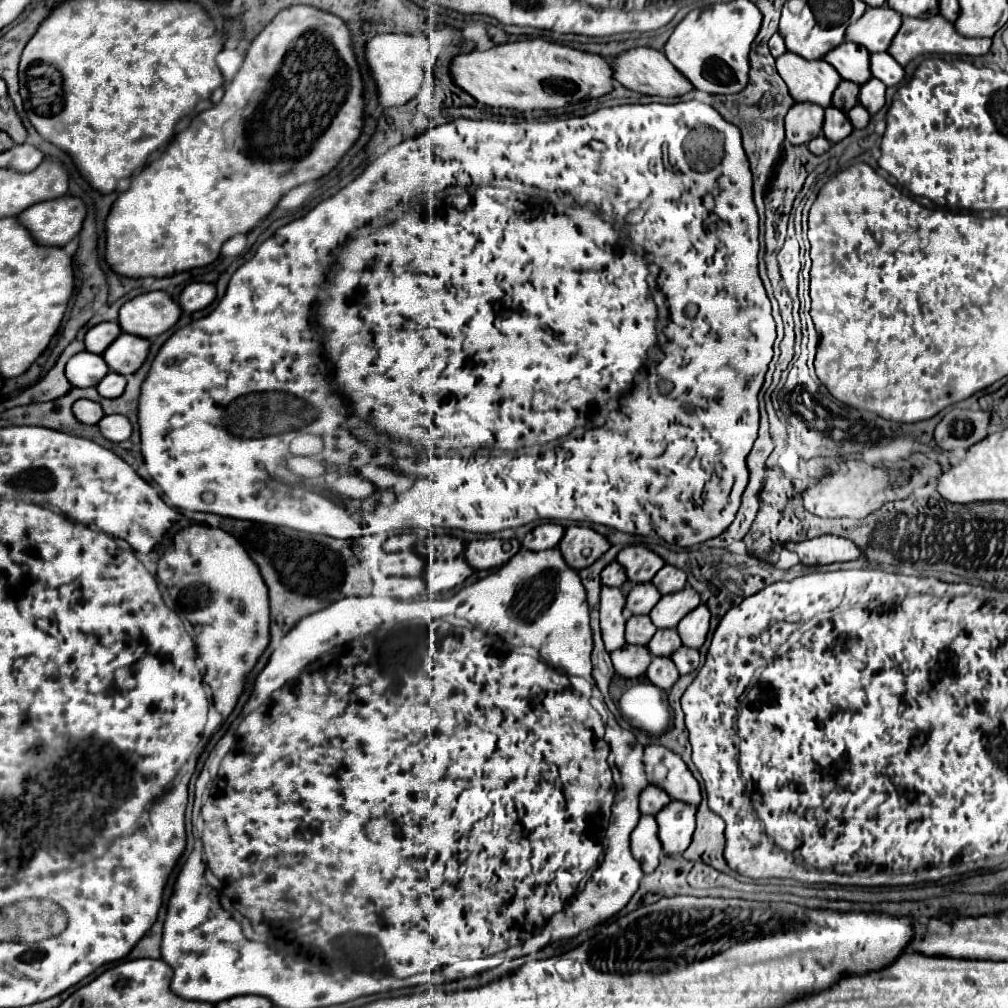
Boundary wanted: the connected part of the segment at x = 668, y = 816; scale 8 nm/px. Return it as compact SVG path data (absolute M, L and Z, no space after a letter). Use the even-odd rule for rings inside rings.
M674 800L668 804L668 808L664 808L664 812L660 812L660 816L656 816L658 838L666 856L682 854L690 846L694 832L694 814L696 808Z

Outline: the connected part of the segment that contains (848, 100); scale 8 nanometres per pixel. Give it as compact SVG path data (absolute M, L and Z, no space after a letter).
M842 80L840 86L836 88L834 96L832 96L832 104L844 112L848 112L850 108L854 108L858 104L858 94L860 94L860 86L848 80Z

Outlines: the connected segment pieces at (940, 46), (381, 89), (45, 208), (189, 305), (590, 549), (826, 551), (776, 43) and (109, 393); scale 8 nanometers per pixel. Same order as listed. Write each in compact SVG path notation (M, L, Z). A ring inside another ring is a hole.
M932 16L932 18L904 18L900 26L900 34L896 34L896 40L892 40L888 52L896 58L898 64L906 66L910 60L922 54L960 54L960 56L982 56L990 50L992 40L990 38L966 38L958 34L952 22L944 20L944 16Z
M380 34L366 44L366 64L378 90L382 108L392 108L412 100L424 84L424 54L428 40L424 34ZM398 90L398 92L392 92Z
M62 196L60 200L48 200L44 204L36 204L18 216L18 222L32 234L32 238L40 246L66 246L82 228L82 220L86 216L86 206L80 198Z
M194 282L188 284L182 294L180 294L180 308L182 312L196 312L196 310L204 310L212 300L216 298L216 288L214 284L204 284L204 282Z
M570 526L564 530L564 536L558 544L564 562L574 568L582 570L594 564L606 550L610 548L608 540L602 538L598 532L582 526Z
M818 536L812 540L804 540L798 544L784 544L784 548L796 552L800 556L800 562L810 566L810 564L832 564L832 562L848 562L862 558L860 548L840 536Z
M778 32L770 38L770 42L768 42L768 44L770 44L770 52L772 52L772 56L774 56L774 58L778 58L780 54L784 54L784 52L786 52L784 38L782 38Z
M108 372L96 388L98 388L98 394L104 398L118 398L126 388L126 378L122 374Z

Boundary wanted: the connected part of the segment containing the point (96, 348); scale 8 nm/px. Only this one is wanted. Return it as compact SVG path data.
M102 322L102 324L96 324L96 326L92 326L86 332L86 338L84 338L86 350L92 352L92 354L102 354L120 334L122 332L120 332L118 322Z

